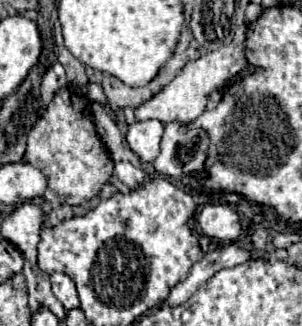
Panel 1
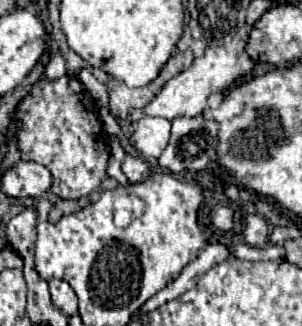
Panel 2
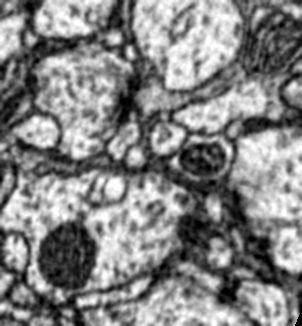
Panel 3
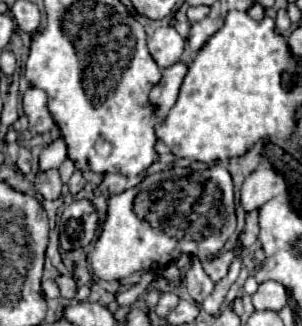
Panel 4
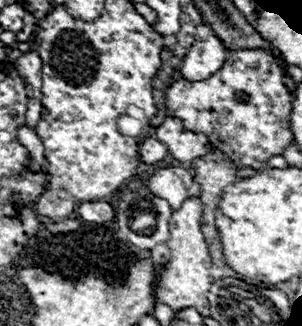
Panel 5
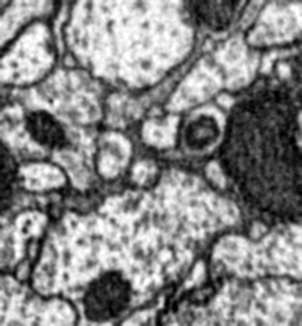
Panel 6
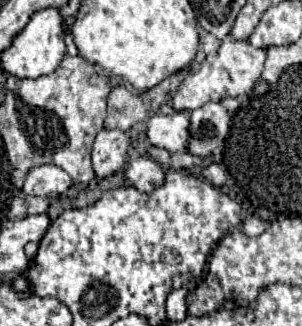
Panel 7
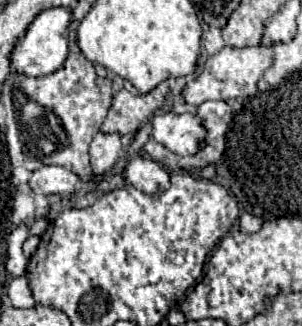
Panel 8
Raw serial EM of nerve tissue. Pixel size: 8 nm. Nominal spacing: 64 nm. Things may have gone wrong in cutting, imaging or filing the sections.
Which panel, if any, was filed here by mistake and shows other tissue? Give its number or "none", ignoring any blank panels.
4

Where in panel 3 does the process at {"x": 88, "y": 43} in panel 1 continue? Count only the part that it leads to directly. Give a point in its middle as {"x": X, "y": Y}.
{"x": 188, "y": 21}

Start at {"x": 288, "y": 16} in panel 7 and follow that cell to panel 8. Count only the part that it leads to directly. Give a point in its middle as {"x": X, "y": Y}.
{"x": 282, "y": 28}

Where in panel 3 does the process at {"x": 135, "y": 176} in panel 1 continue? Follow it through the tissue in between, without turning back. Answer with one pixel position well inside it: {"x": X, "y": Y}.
{"x": 136, "y": 160}

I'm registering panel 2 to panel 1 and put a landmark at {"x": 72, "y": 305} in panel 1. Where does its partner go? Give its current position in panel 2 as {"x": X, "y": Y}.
{"x": 72, "y": 306}

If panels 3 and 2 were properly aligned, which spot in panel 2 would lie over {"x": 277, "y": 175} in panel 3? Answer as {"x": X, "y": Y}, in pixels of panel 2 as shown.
{"x": 269, "y": 124}

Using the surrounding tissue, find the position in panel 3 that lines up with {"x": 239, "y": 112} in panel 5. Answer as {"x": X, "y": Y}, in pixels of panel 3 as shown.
{"x": 89, "y": 88}

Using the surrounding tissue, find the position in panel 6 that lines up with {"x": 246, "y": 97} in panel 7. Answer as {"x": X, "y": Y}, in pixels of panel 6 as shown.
{"x": 245, "y": 92}

